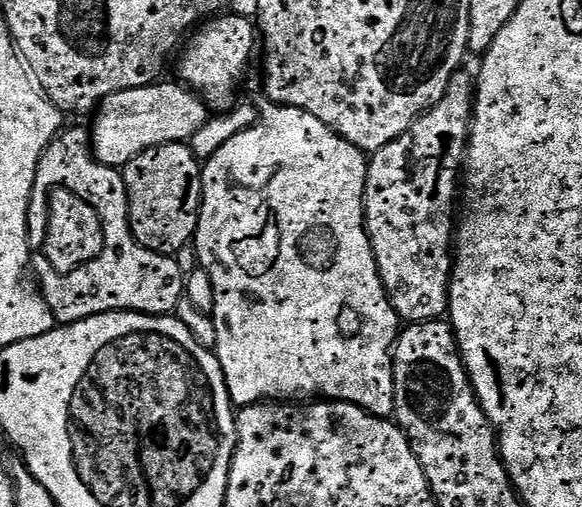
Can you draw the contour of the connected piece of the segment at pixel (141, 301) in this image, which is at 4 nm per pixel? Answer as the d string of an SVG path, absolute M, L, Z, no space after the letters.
M74 126L63 129L48 144L36 172L36 184L28 208L28 236L31 251L43 249L49 226L49 196L54 187L70 189L96 210L103 224L106 247L103 254L87 266L80 267L66 277L61 277L43 254L32 260L43 298L52 308L59 323L69 324L85 318L105 316L117 310L134 310L137 314L170 316L175 313L180 300L187 293L187 275L178 266L177 257L157 254L141 246L130 227L130 201L121 169L105 166L94 154L92 134L89 129Z

